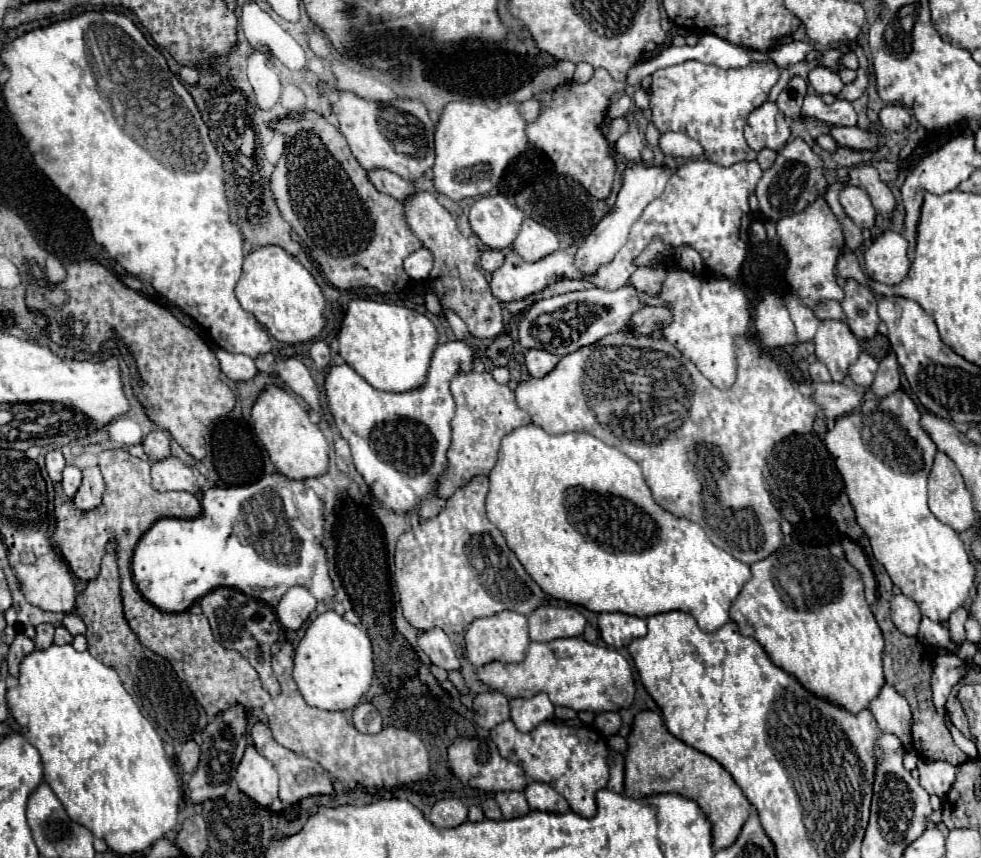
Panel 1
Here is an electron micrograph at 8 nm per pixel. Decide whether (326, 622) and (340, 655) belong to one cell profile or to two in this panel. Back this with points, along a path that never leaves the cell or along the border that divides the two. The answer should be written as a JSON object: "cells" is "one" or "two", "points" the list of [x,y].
{"cells":"one","points":[[330,638]]}

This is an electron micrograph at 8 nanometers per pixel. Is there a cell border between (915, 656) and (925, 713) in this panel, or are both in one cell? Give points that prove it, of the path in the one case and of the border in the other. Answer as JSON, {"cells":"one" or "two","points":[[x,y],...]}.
{"cells":"one","points":[[909,686],[918,716]]}

